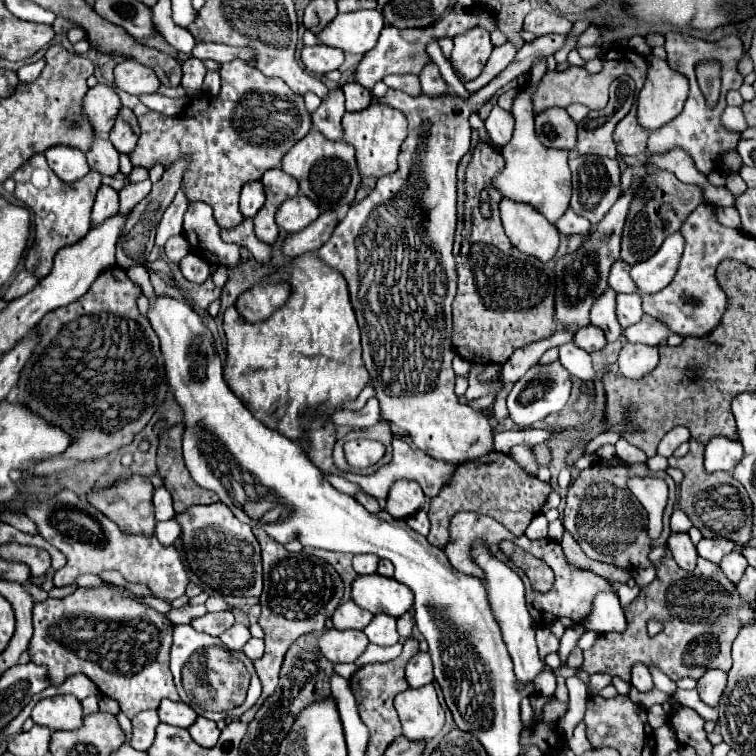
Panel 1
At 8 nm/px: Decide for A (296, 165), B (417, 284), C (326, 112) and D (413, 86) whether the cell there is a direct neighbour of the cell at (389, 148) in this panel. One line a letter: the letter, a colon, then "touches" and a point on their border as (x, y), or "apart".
A: touches (354, 156)
B: touches (403, 141)
C: touches (342, 125)
D: apart

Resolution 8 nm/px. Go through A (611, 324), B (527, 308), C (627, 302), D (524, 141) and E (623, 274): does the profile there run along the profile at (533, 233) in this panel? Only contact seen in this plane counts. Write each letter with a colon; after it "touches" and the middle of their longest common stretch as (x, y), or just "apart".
A: apart
B: touches (510, 240)
C: apart
D: touches (530, 205)
E: apart

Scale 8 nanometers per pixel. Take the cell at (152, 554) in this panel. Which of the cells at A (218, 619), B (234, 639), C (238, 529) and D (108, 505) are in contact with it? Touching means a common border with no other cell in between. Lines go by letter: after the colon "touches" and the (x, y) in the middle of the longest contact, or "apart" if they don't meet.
A: apart
B: apart
C: touches (183, 557)
D: touches (114, 521)

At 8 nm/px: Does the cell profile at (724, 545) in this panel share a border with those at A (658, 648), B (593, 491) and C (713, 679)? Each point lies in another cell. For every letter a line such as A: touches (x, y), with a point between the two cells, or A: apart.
A: touches (707, 560)
B: apart
C: apart

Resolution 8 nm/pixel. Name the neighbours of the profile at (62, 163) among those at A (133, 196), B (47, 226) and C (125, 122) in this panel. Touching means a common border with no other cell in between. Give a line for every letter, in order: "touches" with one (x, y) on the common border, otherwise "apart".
A: apart
B: touches (58, 176)
C: apart

